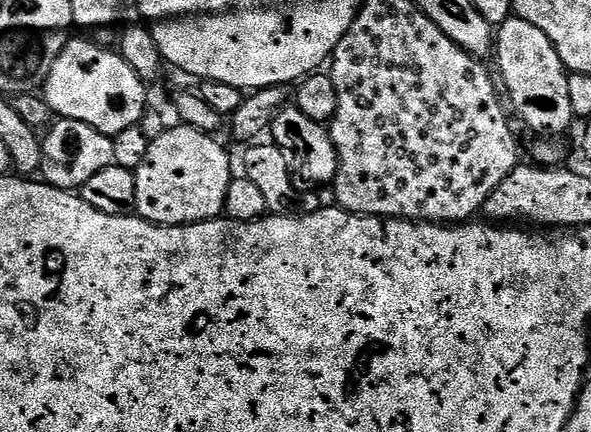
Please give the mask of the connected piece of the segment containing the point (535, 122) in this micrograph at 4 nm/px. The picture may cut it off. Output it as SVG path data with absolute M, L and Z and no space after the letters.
M511 17L505 23L500 24L496 28L495 31L495 56L497 55L497 67L501 70L501 79L500 82L503 84L505 82L505 87L509 90L509 99L508 102L511 104L513 102L513 107L517 110L517 115L522 119L523 122L526 123L527 126L530 127L531 130L534 131L535 134L541 135L537 137L557 137L553 135L561 135L565 130L568 129L572 123L575 123L575 116L573 114L573 110L571 109L571 96L567 94L567 81L570 77L570 72L565 70L565 66L563 65L563 61L559 57L559 53L555 53L555 45L551 45L551 41L547 37L547 33L543 33L543 29L535 29L535 25L531 25L527 21L523 21L522 19L518 19L516 17Z

